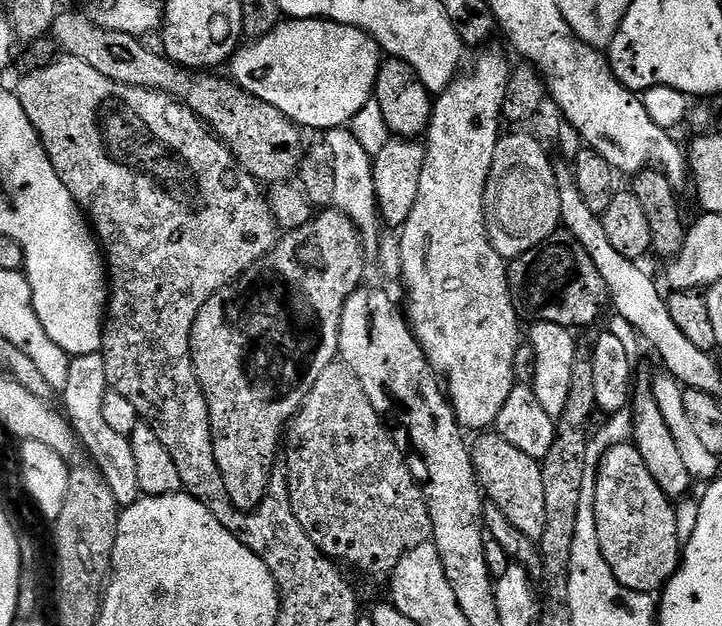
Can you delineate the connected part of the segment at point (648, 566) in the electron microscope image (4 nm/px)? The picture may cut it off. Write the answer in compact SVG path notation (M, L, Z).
M635 443L615 444L604 453L598 467L594 507L602 558L622 586L635 592L659 593L682 555L680 524L672 509L673 501L654 482L654 474L646 470Z

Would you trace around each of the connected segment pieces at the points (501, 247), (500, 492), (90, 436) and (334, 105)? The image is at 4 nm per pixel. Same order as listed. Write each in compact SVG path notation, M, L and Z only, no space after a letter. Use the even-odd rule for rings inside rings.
M516 132L513 136L501 135L494 150L494 166L490 166L490 178L484 191L484 225L488 231L488 241L505 262L518 259L526 250L534 250L539 244L553 239L561 227L562 198L558 198L558 182L554 160L544 153L544 148L532 136Z
M480 434L470 444L472 465L476 478L480 482L483 495L493 504L497 504L532 541L539 541L546 524L545 491L543 490L543 470L541 461L522 454L522 450L514 450L510 442L506 442L495 434Z
M103 355L73 356L67 361L68 373L64 376L64 405L62 411L72 431L76 433L79 443L88 450L91 463L104 475L110 486L110 494L114 494L117 505L127 506L141 499L138 486L138 469L134 467L132 441L127 435L115 433L102 415L102 402L108 393L106 382L106 366Z
M288 18L265 36L246 44L230 61L231 79L254 98L270 102L301 129L343 128L373 99L382 49L373 36L360 28L333 20Z

